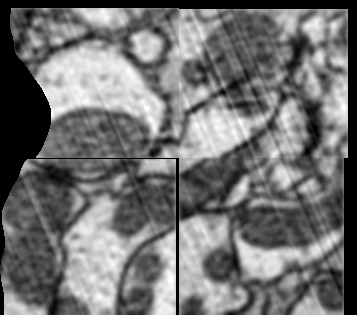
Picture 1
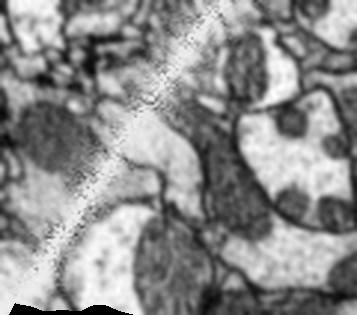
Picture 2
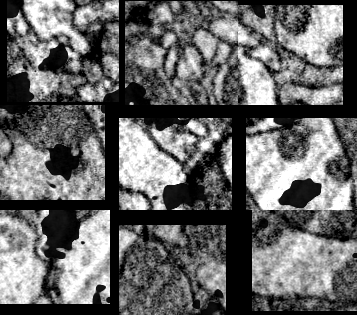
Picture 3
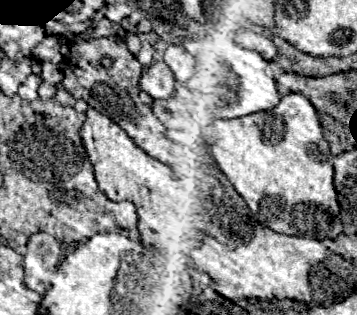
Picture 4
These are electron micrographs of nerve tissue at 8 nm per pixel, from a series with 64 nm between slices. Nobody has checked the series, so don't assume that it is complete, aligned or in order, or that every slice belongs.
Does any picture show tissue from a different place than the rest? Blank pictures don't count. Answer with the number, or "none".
none

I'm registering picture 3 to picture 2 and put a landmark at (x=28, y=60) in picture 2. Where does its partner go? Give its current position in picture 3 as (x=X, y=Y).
(x=40, y=47)

